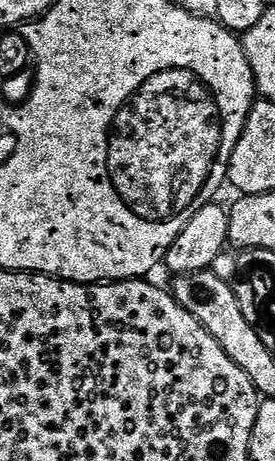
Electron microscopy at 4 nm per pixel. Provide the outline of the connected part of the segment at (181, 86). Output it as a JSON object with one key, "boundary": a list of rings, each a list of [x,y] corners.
{"boundary":[[[187,69],[160,71],[139,87],[137,93],[126,102],[126,106],[119,111],[118,118],[114,120],[114,127],[110,134],[110,150],[108,151],[108,171],[114,184],[114,190],[122,196],[122,202],[131,207],[142,207],[138,205],[183,205],[186,211],[194,212],[207,202],[208,197],[206,197],[205,189],[206,184],[210,181],[210,176],[222,168],[222,162],[219,159],[221,142],[222,120],[218,114],[218,104],[214,101],[214,96],[210,94],[210,90],[206,88],[206,84]]]}

